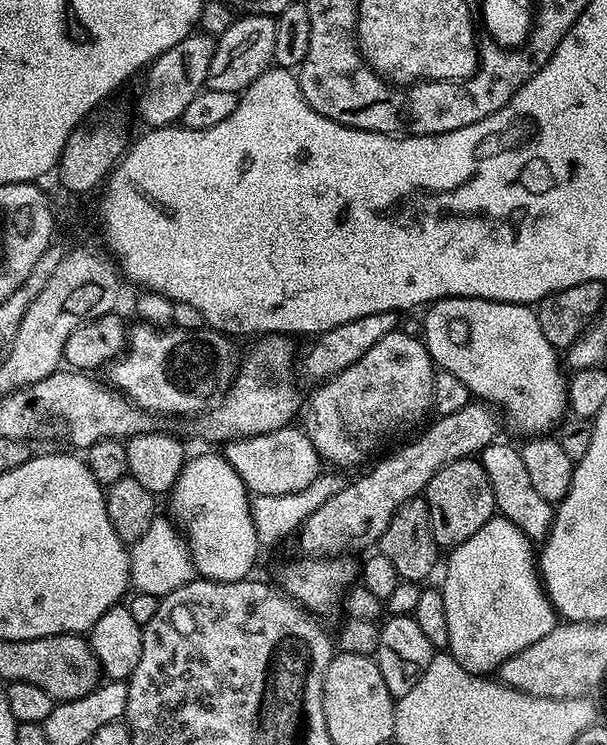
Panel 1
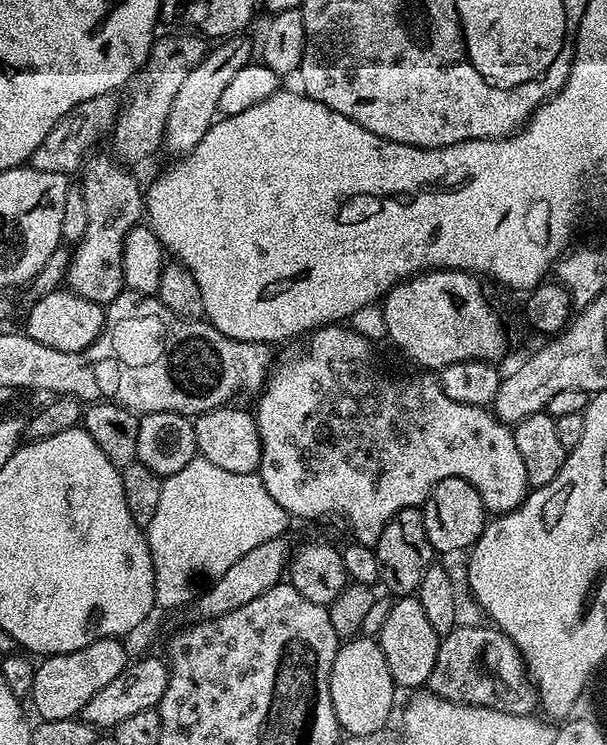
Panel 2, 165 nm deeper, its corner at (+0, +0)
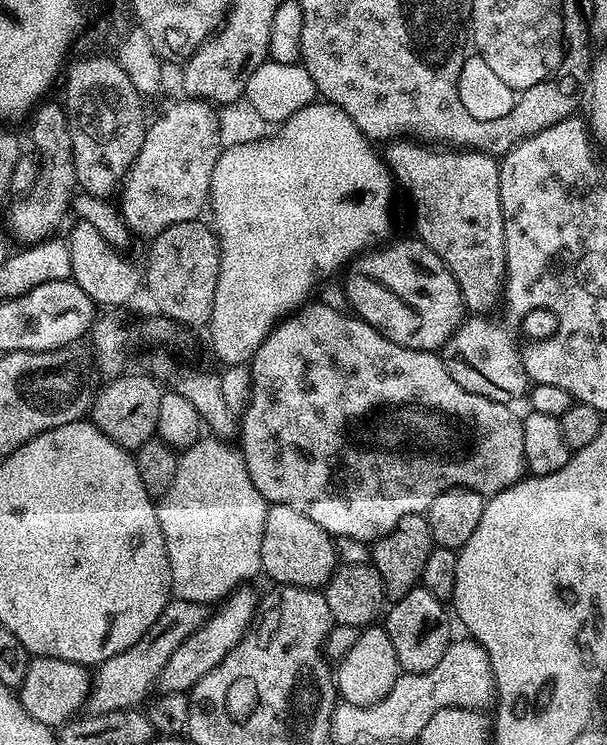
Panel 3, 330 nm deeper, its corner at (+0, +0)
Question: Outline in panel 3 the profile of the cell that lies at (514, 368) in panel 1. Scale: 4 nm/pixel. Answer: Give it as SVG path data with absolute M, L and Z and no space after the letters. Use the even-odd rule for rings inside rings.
M411 239L357 256L347 265L344 292L352 303L351 311L390 342L410 350L436 352L464 323L464 299L442 258L420 239Z

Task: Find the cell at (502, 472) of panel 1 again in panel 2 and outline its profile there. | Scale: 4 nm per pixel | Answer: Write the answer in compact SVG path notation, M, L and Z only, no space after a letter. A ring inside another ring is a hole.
M329 324L327 328L317 328L315 332L311 333L303 341L297 352L292 352L284 361L277 363L273 367L262 391L259 393L256 408L254 407L254 415L256 418L256 425L258 426L258 434L260 435L260 467L258 475L262 483L266 486L266 490L270 494L270 498L274 498L274 502L278 502L278 506L282 506L282 510L286 510L289 517L296 518L301 516L304 520L328 520L333 516L334 519L344 519L348 523L348 528L352 531L351 539L357 544L371 544L376 545L378 538L382 534L382 530L386 526L386 522L390 518L394 518L394 514L398 514L407 508L420 508L424 501L434 490L434 486L438 486L438 482L442 482L442 478L462 478L466 482L470 482L470 486L474 486L474 490L478 490L478 494L482 498L485 509L492 514L503 514L505 512L513 512L515 508L519 508L520 503L528 497L530 491L528 487L528 479L526 478L526 465L522 462L522 454L518 454L518 446L514 446L514 438L512 437L512 428L507 424L503 424L501 420L497 420L495 415L487 407L475 408L474 406L466 406L462 402L454 402L454 398L446 398L446 394L442 390L439 379L435 375L429 374L424 370L416 370L413 376L408 376L403 380L400 376L395 376L392 372L383 372L382 369L376 368L376 352L372 349L372 344L360 332L347 332L344 326L340 324Z

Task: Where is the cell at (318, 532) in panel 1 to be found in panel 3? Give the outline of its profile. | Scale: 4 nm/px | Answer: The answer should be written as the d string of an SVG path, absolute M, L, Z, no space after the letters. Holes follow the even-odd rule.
M175 598L169 600L162 610L162 614L158 614L158 622L154 622L154 626L150 626L150 630L146 630L146 634L142 634L142 638L138 638L138 642L134 642L134 646L126 646L126 650L122 650L122 654L114 654L114 658L105 660L95 669L90 693L90 704L94 706L92 708L97 713L135 709L139 705L139 700L147 694L148 687L151 684L153 687L160 673L163 672L166 662L170 662L170 654L174 654L174 650L178 650L180 643L186 638L190 638L190 634L197 632L208 620L209 615L209 609L198 602L186 602Z

